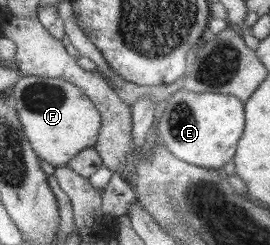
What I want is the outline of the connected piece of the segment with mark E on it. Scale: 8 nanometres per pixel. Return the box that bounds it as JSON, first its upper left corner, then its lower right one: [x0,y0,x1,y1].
[158,90,244,170]

